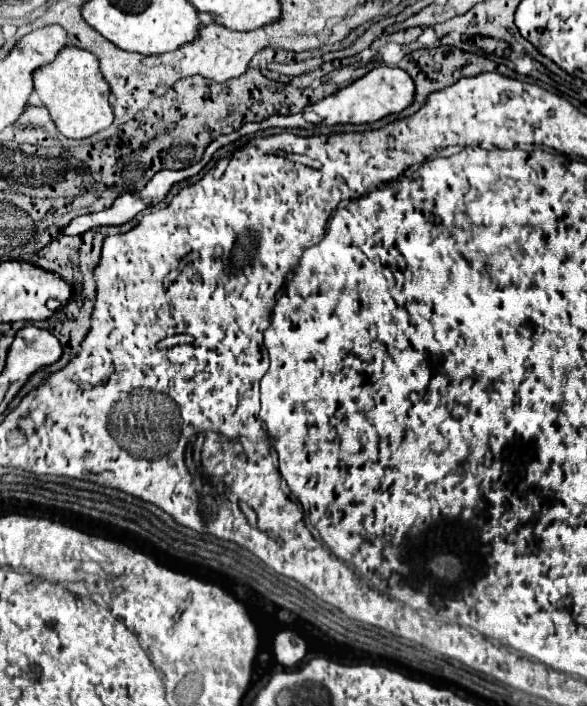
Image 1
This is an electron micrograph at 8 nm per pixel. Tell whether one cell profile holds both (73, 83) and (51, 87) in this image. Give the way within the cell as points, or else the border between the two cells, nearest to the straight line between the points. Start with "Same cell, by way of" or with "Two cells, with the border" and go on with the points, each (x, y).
Same cell, by way of (61, 81)

